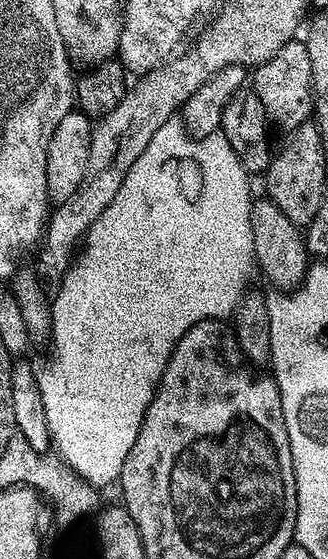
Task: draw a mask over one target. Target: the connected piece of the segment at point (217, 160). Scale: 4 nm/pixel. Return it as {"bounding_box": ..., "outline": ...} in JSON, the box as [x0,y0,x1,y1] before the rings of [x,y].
{"bounding_box":[41,119,253,490],"outline":[[[180,119],[169,120],[163,126],[159,126],[159,130],[155,130],[151,142],[147,142],[147,150],[143,150],[143,154],[135,158],[131,170],[127,170],[127,178],[123,178],[123,186],[119,186],[119,194],[111,198],[111,206],[103,210],[101,217],[85,233],[83,247],[72,261],[72,270],[59,280],[60,286],[65,289],[61,292],[61,312],[54,311],[51,316],[51,337],[53,336],[53,352],[57,355],[57,372],[61,375],[61,381],[50,388],[46,387],[41,393],[41,401],[45,404],[44,427],[49,428],[50,434],[53,435],[59,456],[65,459],[78,475],[93,485],[94,489],[104,490],[112,480],[113,483],[120,481],[123,462],[127,462],[127,454],[139,434],[139,426],[143,422],[147,406],[153,400],[153,393],[161,375],[165,373],[169,356],[181,335],[192,324],[198,324],[200,320],[225,318],[225,315],[228,317],[237,307],[243,294],[241,286],[245,282],[249,264],[251,268],[253,254],[248,179],[250,180],[250,177],[239,162],[235,150],[231,150],[225,136],[218,134],[195,140],[186,135]]]}

